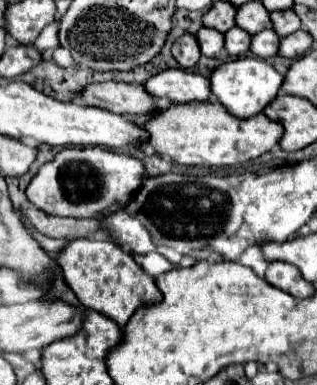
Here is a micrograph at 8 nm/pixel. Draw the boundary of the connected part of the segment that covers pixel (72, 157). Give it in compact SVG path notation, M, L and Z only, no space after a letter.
M83 147L83 149L63 149L55 155L53 161L45 163L37 175L31 179L27 187L27 199L41 211L49 215L59 215L59 217L95 217L99 219L101 215L107 215L109 211L115 211L117 207L123 207L133 191L141 185L143 181L143 163L135 157L119 155L103 147Z

